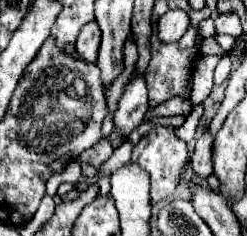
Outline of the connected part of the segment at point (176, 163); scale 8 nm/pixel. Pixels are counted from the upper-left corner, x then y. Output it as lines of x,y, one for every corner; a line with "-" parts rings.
160,126
150,130
146,136
142,136
142,140
134,146
132,150
132,160
134,164
138,164
142,170
146,170
150,174
150,204
158,204
164,202
168,196
174,194
182,174
184,174
184,166
188,164
188,148
186,142
182,142
174,128
170,126

